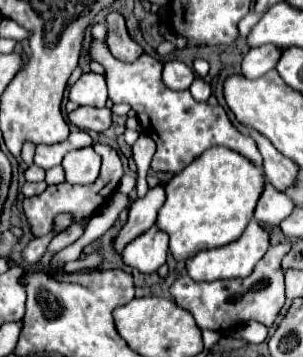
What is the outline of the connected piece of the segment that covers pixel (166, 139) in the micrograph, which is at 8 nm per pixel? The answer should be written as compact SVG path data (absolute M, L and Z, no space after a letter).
M93 40L87 52L89 52L91 60L99 62L105 68L109 98L115 104L121 104L121 102L129 104L131 110L135 110L135 114L143 126L143 132L155 140L157 152L151 162L153 170L177 174L185 166L189 166L197 156L201 156L207 148L213 148L213 146L225 146L233 152L239 152L251 164L257 164L261 168L261 154L259 154L255 142L249 136L243 136L231 124L223 106L209 106L207 102L197 102L197 100L193 100L189 90L175 92L163 84L163 80L161 80L163 62L161 60L157 60L149 54L143 54L137 60L137 64L125 64L125 62L113 58L107 44L101 40Z

